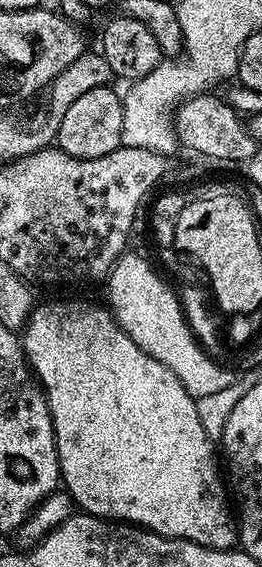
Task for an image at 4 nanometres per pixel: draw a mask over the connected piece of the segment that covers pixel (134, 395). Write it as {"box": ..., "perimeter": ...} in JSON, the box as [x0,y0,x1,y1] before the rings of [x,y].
{"box":[20,302,239,550],"perimeter":[[[45,302],[42,306],[40,303],[34,305],[30,312],[29,321],[24,326],[20,340],[25,351],[25,361],[29,363],[29,369],[33,371],[37,381],[41,383],[41,389],[45,391],[45,398],[49,402],[57,441],[57,455],[61,465],[61,482],[70,499],[84,513],[140,526],[152,530],[155,534],[162,534],[164,538],[182,538],[212,550],[231,550],[238,545],[239,526],[235,521],[230,499],[229,502],[225,499],[227,486],[223,481],[219,454],[218,451],[217,454],[213,451],[214,441],[207,436],[207,432],[203,432],[203,424],[199,420],[197,411],[197,399],[188,394],[183,384],[177,381],[175,372],[167,368],[166,364],[161,364],[159,360],[155,360],[155,357],[149,356],[143,348],[131,340],[131,336],[122,333],[120,324],[114,318],[113,310],[105,306],[104,308],[96,306],[93,302]]]}

